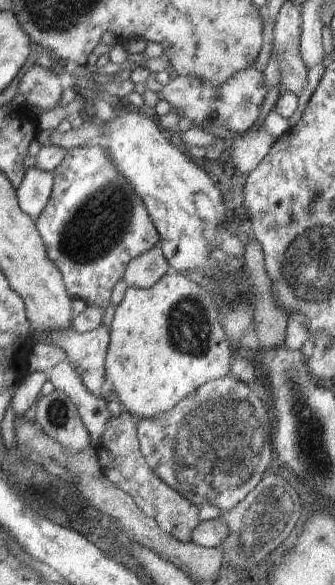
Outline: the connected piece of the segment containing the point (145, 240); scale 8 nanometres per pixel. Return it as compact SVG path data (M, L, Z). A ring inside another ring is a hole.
M105 147L69 148L61 164L52 172L54 187L42 215L34 221L48 259L59 271L68 297L81 299L101 314L110 306L113 288L124 279L127 265L147 251L158 247L160 236L144 204L131 185L115 170Z

